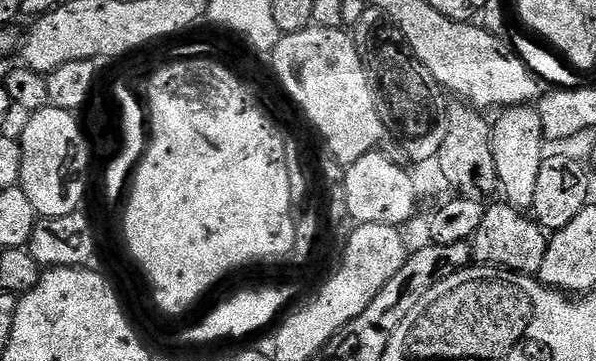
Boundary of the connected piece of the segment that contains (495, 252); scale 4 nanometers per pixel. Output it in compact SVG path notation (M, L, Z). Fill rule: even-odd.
M506 203L498 204L488 204L484 208L481 227L477 227L474 237L469 242L472 258L478 264L492 265L495 269L508 269L514 273L528 275L538 274L541 259L545 259L545 251L549 244L548 230L524 210L515 209Z

